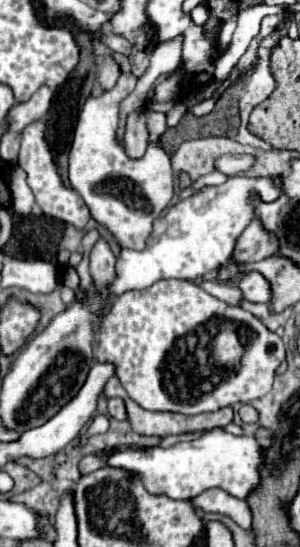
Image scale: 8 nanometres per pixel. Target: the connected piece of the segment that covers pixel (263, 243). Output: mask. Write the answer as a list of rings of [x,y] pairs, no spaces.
[[[253,220],[245,232],[239,236],[233,258],[237,262],[259,262],[279,252],[279,238],[275,232],[267,230],[261,220]]]

